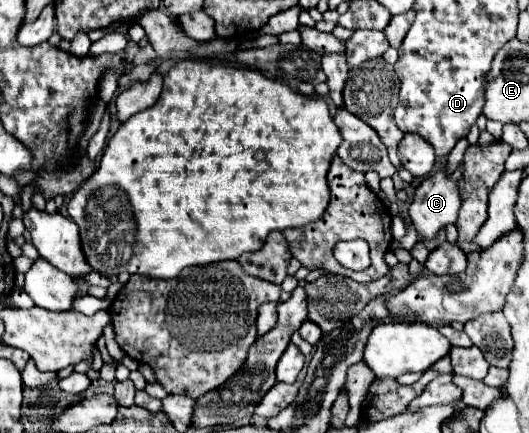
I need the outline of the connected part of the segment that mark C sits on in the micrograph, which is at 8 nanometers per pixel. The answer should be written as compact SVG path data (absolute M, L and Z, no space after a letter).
M461 167L453 175L447 175L443 169L443 171L429 175L427 179L423 179L423 183L415 191L411 205L409 205L409 219L411 219L413 227L417 229L417 241L435 239L439 229L443 229L447 223L457 221L457 211L461 205L461 197L459 197L459 189L457 189L459 179L461 179Z

